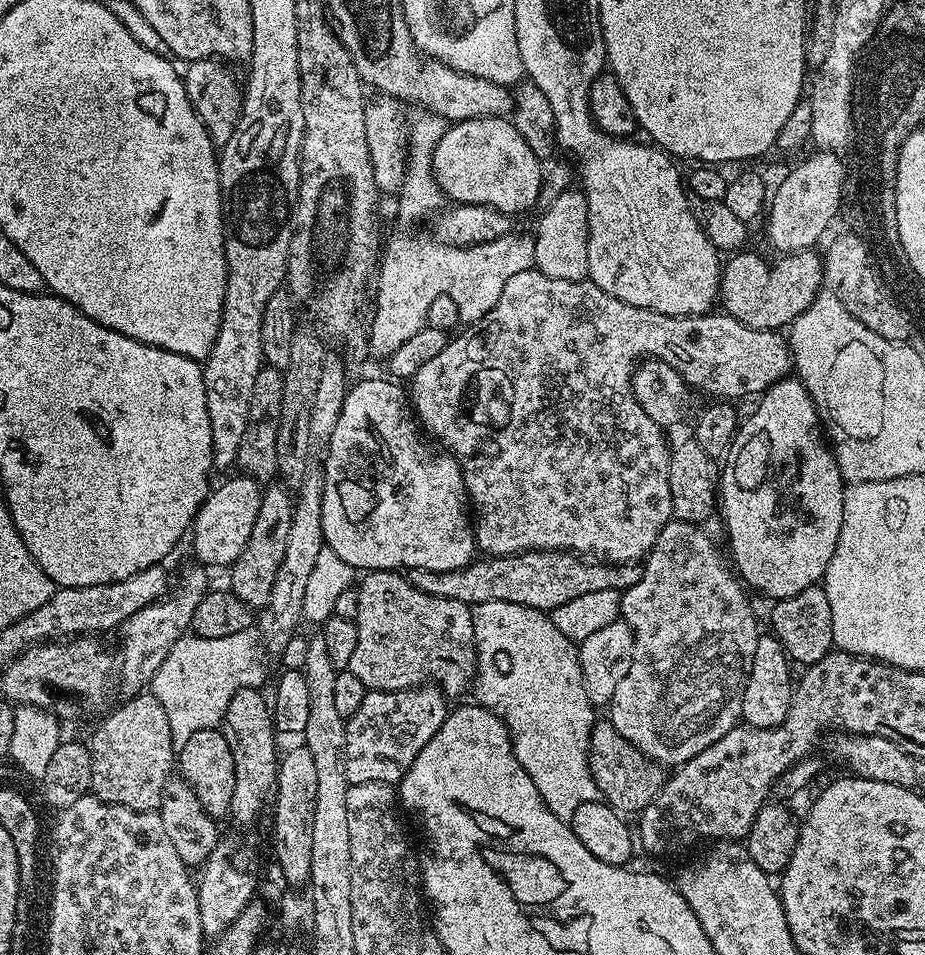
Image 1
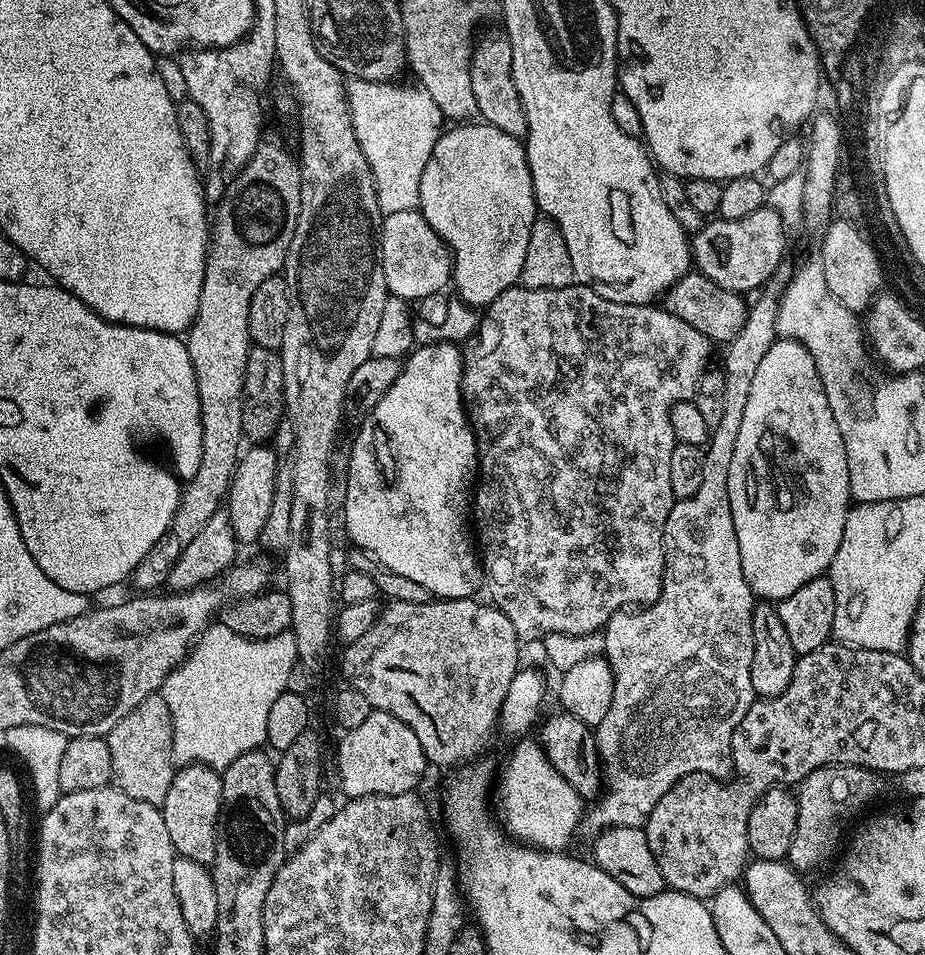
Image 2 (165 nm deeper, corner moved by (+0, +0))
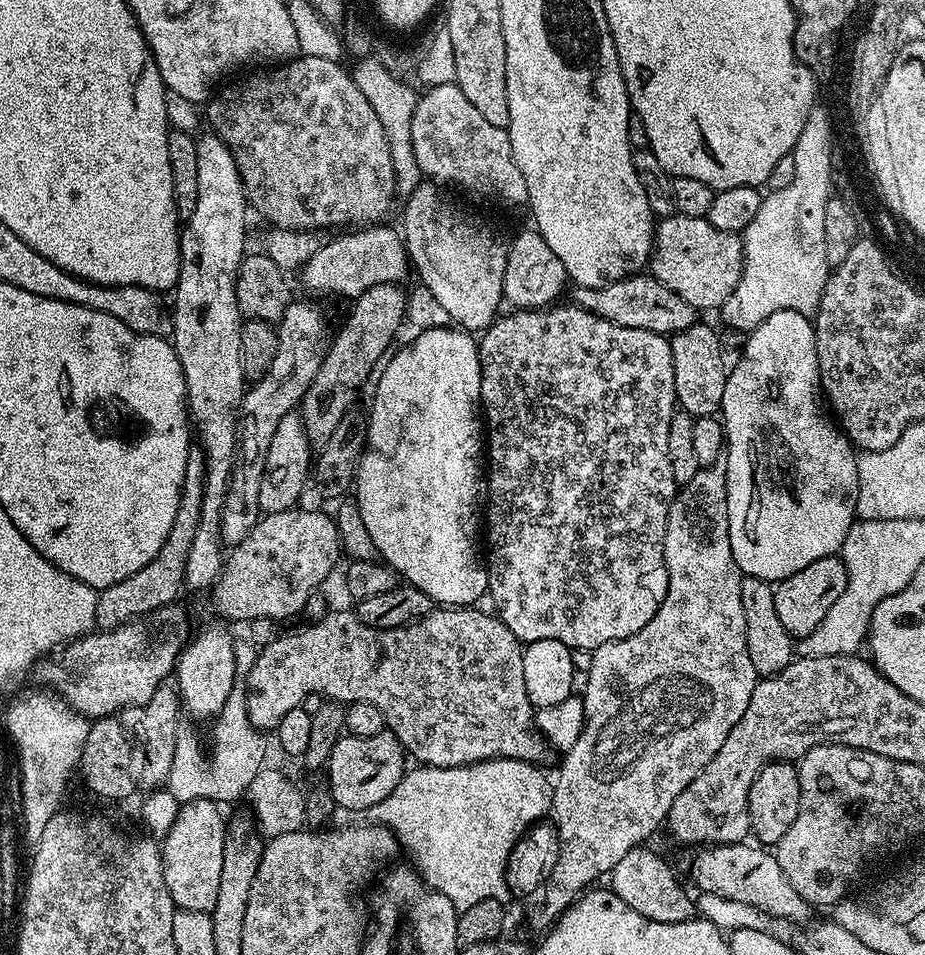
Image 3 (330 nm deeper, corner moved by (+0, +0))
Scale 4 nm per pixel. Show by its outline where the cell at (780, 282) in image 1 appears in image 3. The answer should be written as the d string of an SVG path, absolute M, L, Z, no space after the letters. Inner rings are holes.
M637 274L627 276L621 280L614 280L604 288L575 289L574 303L578 308L585 308L596 316L606 318L611 324L630 326L638 330L650 330L654 334L671 337L677 332L686 330L690 325L697 323L697 309L686 302L686 298L678 298L670 286L658 282L651 274Z

